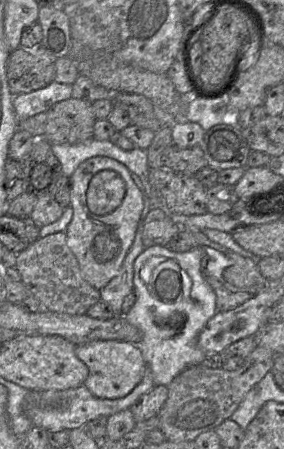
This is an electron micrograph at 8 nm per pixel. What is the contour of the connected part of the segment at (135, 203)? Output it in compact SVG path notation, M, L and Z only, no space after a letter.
M106 156L83 161L69 179L73 216L65 230L67 245L79 263L83 278L100 290L118 274L134 242L145 192L136 186L125 165Z

